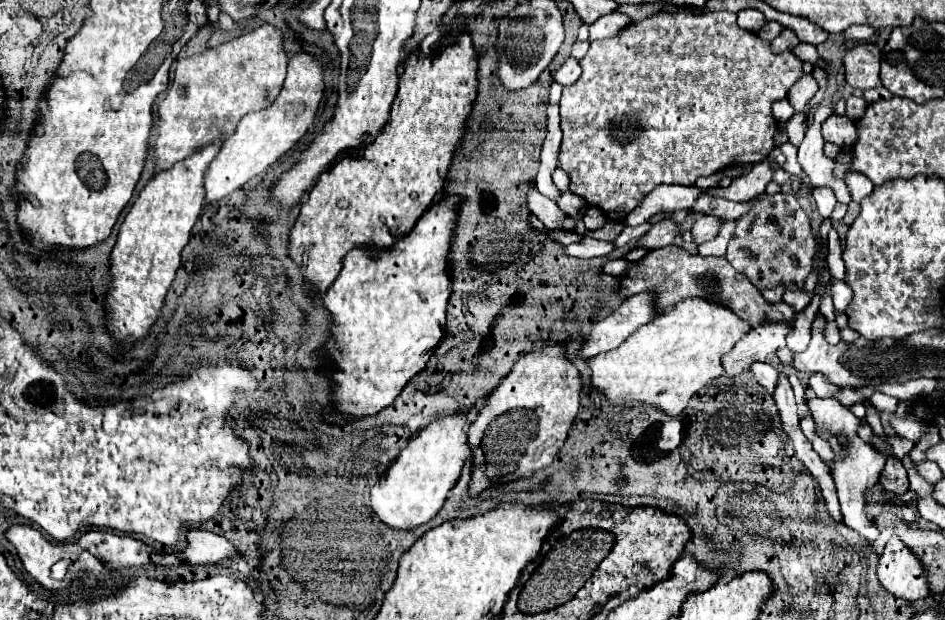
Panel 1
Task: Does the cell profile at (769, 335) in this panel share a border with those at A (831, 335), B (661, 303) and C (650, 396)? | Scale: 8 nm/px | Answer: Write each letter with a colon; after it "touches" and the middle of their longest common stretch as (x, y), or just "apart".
A: apart
B: touches (771, 322)
C: touches (729, 350)

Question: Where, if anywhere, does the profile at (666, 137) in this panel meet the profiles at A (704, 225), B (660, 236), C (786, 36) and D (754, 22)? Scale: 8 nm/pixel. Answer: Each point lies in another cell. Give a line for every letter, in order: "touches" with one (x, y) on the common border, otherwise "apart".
A: apart
B: apart
C: touches (778, 53)
D: touches (742, 27)

